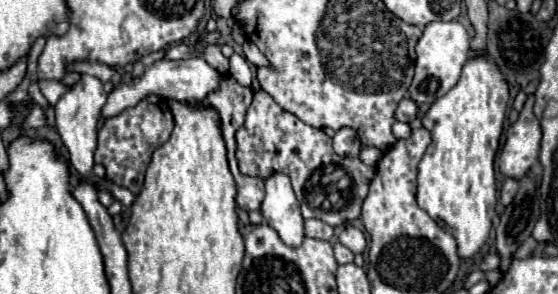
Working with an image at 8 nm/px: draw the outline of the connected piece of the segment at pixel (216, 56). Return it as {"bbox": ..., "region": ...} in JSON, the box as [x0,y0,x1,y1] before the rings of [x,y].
{"bbox":[204,45,228,73],"region":[[[206,45],[204,59],[206,59],[214,69],[218,69],[220,73],[226,73],[226,71],[228,71],[228,59],[222,55],[220,45]]]}

